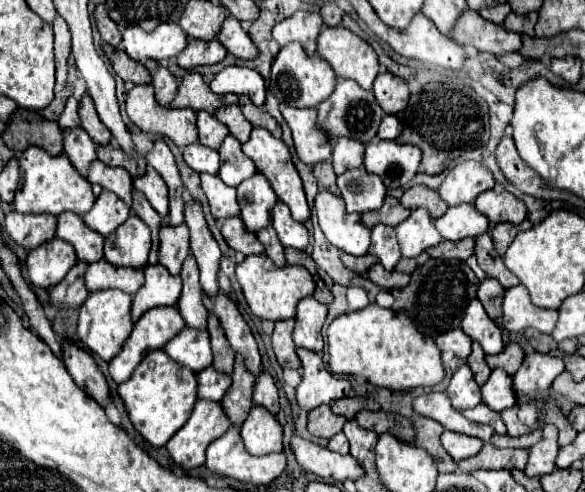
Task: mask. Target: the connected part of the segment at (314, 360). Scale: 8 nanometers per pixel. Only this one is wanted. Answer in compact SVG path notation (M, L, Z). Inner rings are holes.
M298 348L298 358L302 362L302 382L296 388L296 398L300 408L312 410L322 404L330 404L352 392L352 382L336 378L324 368L320 354L306 348Z

